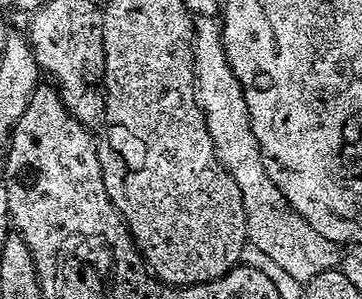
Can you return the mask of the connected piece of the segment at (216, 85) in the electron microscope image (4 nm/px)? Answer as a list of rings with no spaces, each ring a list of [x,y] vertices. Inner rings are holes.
[[[198,16],[193,22],[193,78],[197,81],[197,102],[205,116],[211,143],[223,167],[239,185],[243,195],[243,211],[247,215],[248,242],[268,254],[273,262],[279,263],[292,278],[302,283],[309,282],[323,271],[331,271],[341,265],[342,246],[327,239],[287,203],[283,191],[271,183],[267,167],[263,167],[263,155],[251,131],[251,119],[247,103],[243,99],[243,87],[227,61],[223,51],[221,23],[217,17]]]

